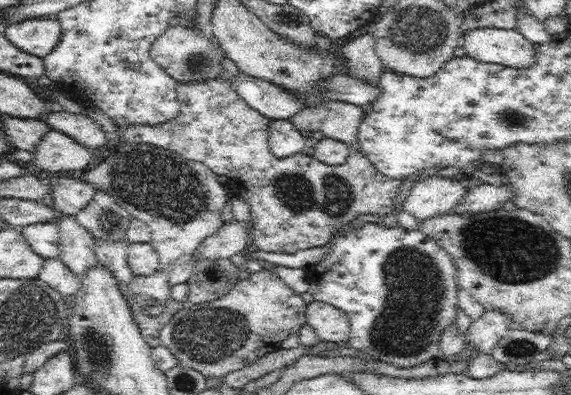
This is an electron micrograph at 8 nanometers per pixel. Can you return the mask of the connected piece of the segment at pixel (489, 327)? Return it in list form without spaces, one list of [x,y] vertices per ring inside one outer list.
[[[487,310],[479,319],[471,323],[466,331],[466,340],[480,353],[491,354],[493,347],[509,330],[511,322],[513,321],[510,315],[505,312]]]

